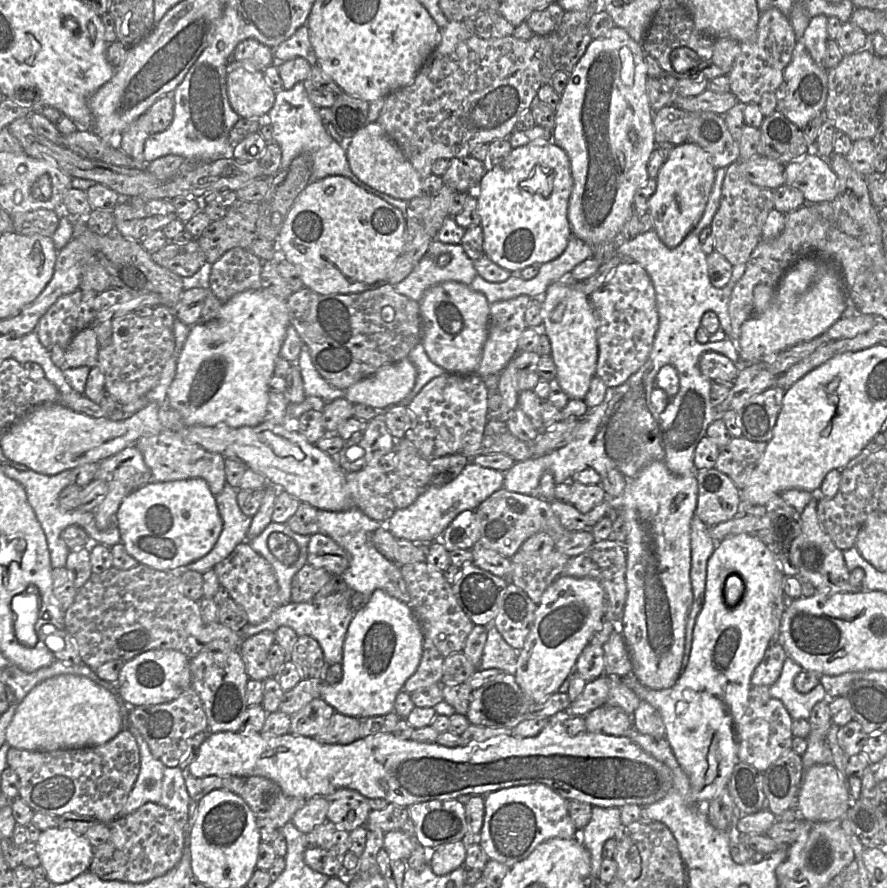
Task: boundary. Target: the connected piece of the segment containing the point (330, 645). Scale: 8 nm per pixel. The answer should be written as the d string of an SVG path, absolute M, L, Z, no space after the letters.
M347 586L337 589L323 600L288 603L277 607L267 619L259 624L248 624L241 630L244 638L248 638L264 630L275 632L281 626L291 627L299 636L307 635L314 638L321 646L328 666L341 664L343 660L343 644L347 630L354 616L351 607L351 595L354 591Z

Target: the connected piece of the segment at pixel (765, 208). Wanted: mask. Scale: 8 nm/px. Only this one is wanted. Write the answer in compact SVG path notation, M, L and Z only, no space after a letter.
M741 160L733 162L725 170L719 207L710 227L714 250L735 266L745 264L761 241L763 225L774 204L772 190L751 183L744 174Z

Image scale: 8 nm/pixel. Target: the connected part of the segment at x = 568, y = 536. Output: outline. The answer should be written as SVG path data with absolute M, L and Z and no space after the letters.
M502 488L491 494L476 509L480 523L479 544L504 557L511 558L531 536L545 532L554 540L555 549L568 557L584 553L595 539L590 529L569 531L553 512L550 502L535 495L525 495Z

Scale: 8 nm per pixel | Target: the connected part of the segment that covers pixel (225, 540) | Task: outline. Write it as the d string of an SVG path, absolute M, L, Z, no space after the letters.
M226 483L223 490L215 496L223 520L223 530L213 549L202 558L169 572L177 575L189 570L204 573L214 569L215 565L231 554L238 544L247 541L247 532L252 517L241 511L237 503L238 490L238 488Z

